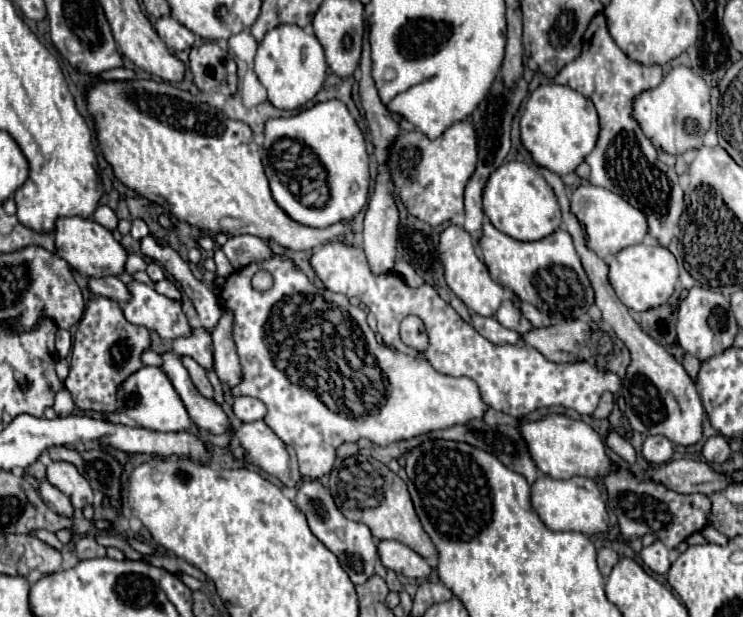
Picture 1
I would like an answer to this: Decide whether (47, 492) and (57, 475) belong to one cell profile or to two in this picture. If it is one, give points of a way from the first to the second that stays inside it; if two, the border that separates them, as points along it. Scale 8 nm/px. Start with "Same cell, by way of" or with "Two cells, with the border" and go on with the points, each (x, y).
Two cells, with the border (46, 478), (55, 488), (60, 489), (64, 495), (70, 498), (76, 513)

